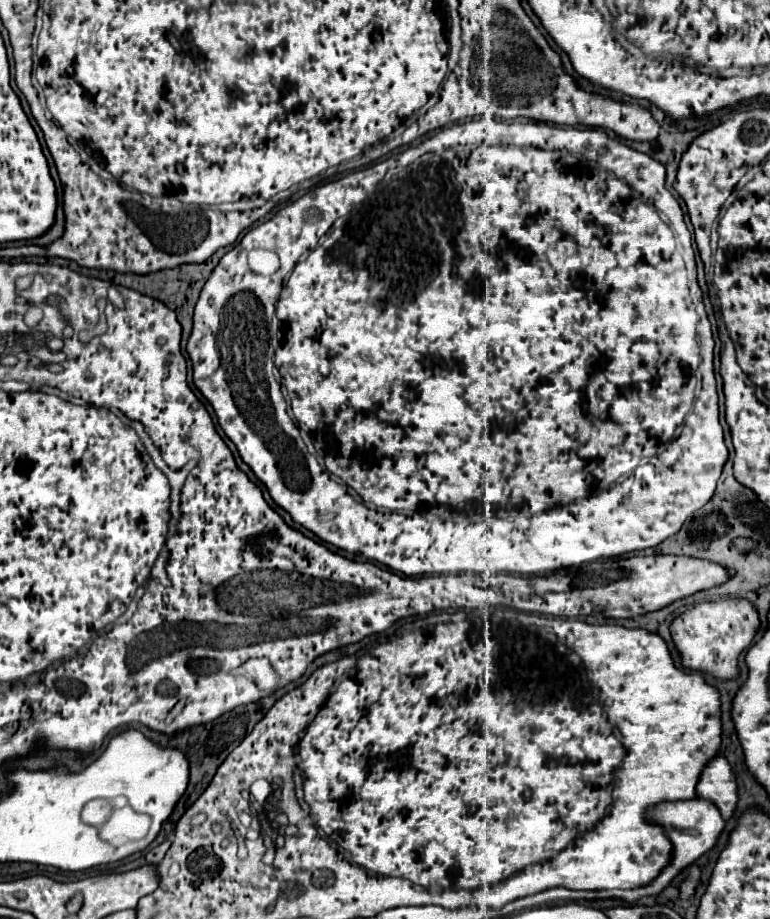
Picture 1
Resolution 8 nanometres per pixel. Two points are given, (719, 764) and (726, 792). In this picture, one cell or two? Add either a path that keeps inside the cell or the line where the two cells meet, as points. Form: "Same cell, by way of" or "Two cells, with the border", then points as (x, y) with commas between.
Same cell, by way of (720, 786)

